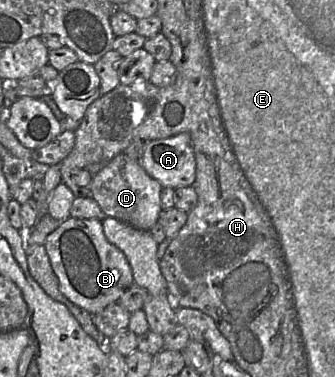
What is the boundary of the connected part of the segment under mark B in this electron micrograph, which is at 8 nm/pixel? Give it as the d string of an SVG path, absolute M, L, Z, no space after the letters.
M68 217L45 239L45 250L52 269L59 280L59 290L76 306L95 314L108 305L118 302L124 292L134 283L130 264L125 254L111 244L104 235L102 221L96 218Z

